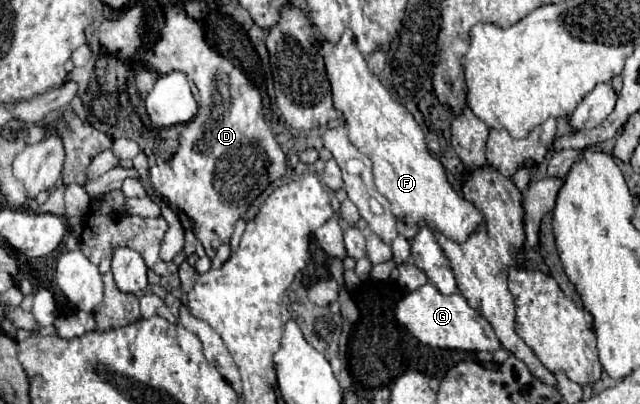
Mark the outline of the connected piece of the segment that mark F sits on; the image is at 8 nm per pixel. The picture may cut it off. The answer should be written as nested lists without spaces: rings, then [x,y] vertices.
[[[345,29],[337,43],[321,41],[319,55],[325,61],[333,105],[343,113],[349,125],[351,143],[373,161],[375,185],[391,203],[393,215],[407,225],[427,221],[433,231],[441,231],[445,237],[463,243],[477,225],[483,223],[481,213],[449,185],[443,165],[427,151],[423,131],[413,115],[395,101],[381,81],[367,69],[351,29]]]

